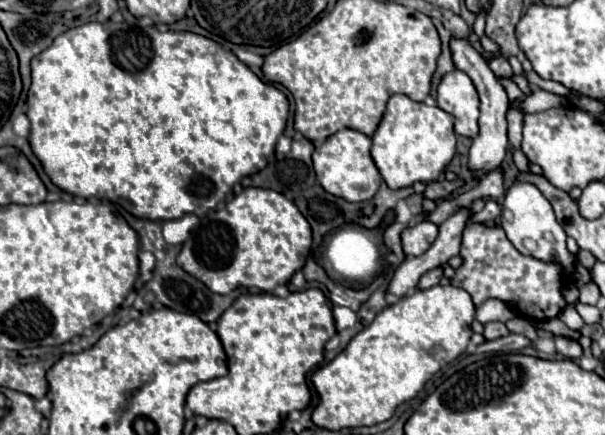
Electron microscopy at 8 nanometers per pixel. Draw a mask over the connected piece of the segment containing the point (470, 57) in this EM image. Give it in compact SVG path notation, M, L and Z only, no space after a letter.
M454 39L454 43L450 47L452 47L456 67L472 79L472 83L476 85L478 95L480 95L480 133L472 141L472 147L468 153L468 167L474 171L476 179L484 179L486 173L494 171L504 161L504 155L508 151L508 135L506 135L508 95L506 95L504 87L498 83L492 69L488 67L488 61L482 57L480 51L476 51L472 47L472 43L468 39Z

